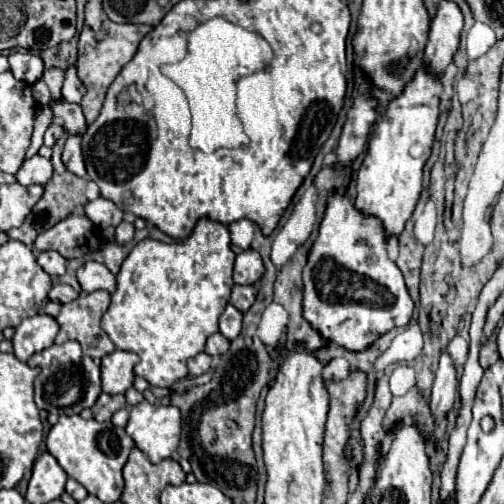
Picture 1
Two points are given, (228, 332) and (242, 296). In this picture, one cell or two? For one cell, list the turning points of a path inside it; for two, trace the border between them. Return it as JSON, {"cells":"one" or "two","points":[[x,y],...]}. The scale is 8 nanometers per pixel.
{"cells":"two","points":[[229,304],[233,305],[233,307],[236,307],[239,311],[241,311],[241,313],[244,314]]}

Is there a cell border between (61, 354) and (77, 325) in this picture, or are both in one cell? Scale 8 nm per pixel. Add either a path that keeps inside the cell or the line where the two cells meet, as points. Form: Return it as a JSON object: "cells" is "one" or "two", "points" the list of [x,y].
{"cells":"two","points":[[54,344],[62,345],[70,340],[78,341],[81,344],[83,353],[99,363]]}

